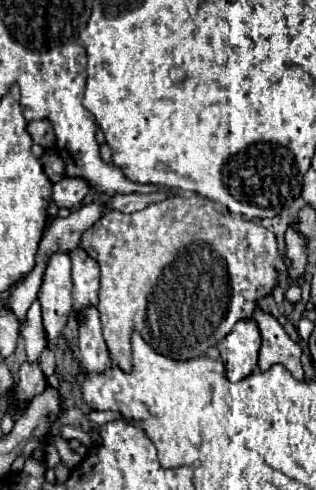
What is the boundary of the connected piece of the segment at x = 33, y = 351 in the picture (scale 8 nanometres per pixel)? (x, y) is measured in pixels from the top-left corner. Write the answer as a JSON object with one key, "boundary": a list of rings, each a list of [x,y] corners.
{"boundary":[[[35,301],[29,311],[27,311],[27,319],[25,319],[25,327],[21,329],[21,337],[25,341],[25,349],[27,349],[27,359],[29,361],[37,361],[41,351],[47,345],[45,339],[45,331],[41,325],[41,305],[39,301]]]}

